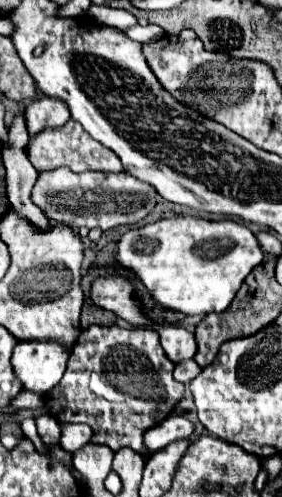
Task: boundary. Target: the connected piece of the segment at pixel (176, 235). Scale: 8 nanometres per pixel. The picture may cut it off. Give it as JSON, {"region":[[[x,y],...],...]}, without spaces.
{"region":[[[170,217],[132,229],[116,243],[118,265],[138,279],[152,299],[184,315],[222,313],[244,277],[262,263],[262,249],[252,231],[236,221]]]}

